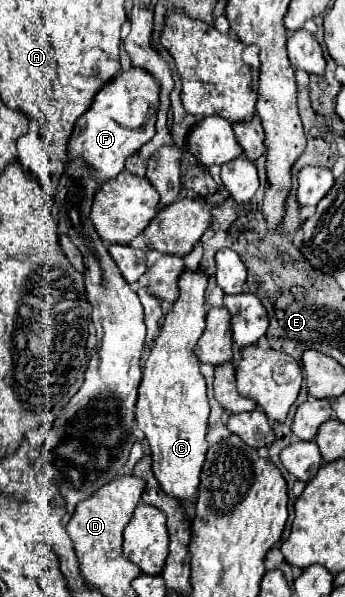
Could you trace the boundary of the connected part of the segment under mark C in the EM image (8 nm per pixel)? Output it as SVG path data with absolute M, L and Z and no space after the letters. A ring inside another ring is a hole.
M204 267L186 269L178 277L178 299L164 315L160 335L154 339L150 355L144 363L144 377L138 387L136 423L146 435L152 449L152 471L160 487L186 505L198 493L200 469L206 459L208 443L208 397L206 381L200 373L200 363L194 359L194 347L204 331L206 321L206 285L208 275Z

